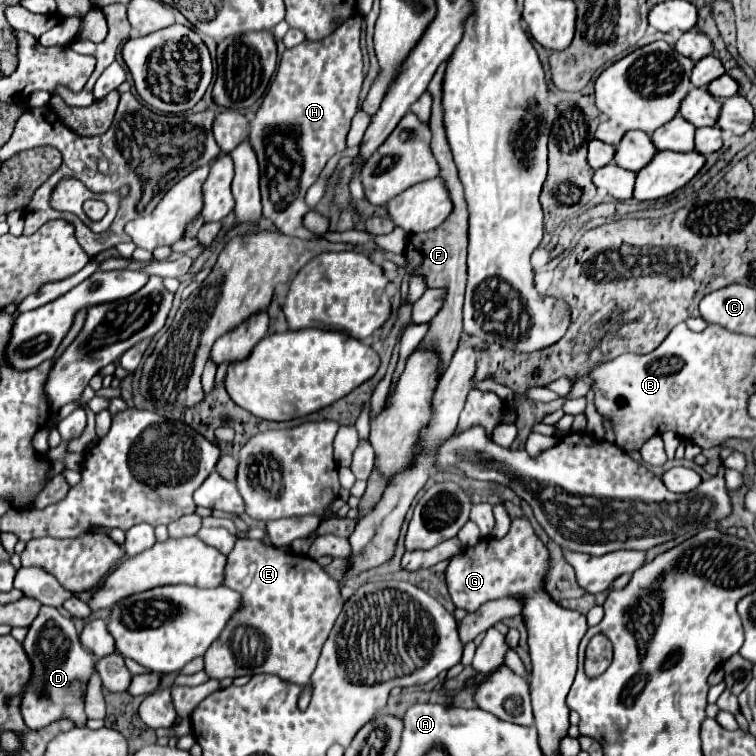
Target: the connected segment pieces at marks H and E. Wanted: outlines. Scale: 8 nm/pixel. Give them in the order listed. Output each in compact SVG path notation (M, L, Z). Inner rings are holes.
M354 16L320 42L304 42L286 50L280 58L278 72L274 82L270 84L262 106L258 108L254 120L250 120L250 142L256 152L260 164L260 192L264 204L264 216L276 224L282 234L298 236L312 240L316 238L314 232L308 232L300 222L302 216L308 212L304 204L306 190L318 180L320 172L324 170L326 162L334 156L344 152L346 148L346 134L350 130L350 120L358 110L358 94L362 88L362 52L360 52L360 24L362 18Z
M260 540L236 542L234 550L228 554L224 584L242 594L244 610L232 618L228 630L224 630L204 656L206 674L218 680L262 672L276 674L304 688L298 708L306 710L312 700L310 676L316 668L322 644L344 604L340 598L340 584L330 578L316 560L268 548ZM238 628L244 628L244 636L236 646L234 634Z

